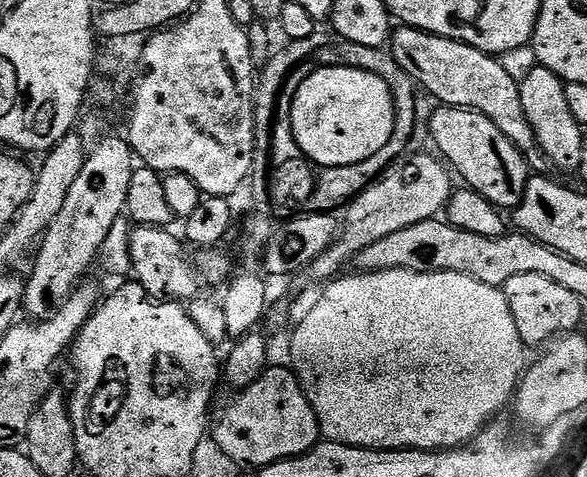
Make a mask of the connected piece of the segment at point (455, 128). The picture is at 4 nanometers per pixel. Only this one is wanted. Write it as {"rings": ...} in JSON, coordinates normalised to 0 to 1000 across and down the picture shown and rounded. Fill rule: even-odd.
{"rings":[[[750,220],[731,256],[731,270],[734,298],[744,308],[741,314],[779,369],[784,365],[790,373],[789,390],[796,398],[814,403],[828,413],[828,421],[853,438],[876,438],[882,432],[896,405],[903,352],[876,296],[869,296],[869,287],[862,287],[862,279],[855,279],[855,270],[848,270],[835,245],[792,224]]]}

